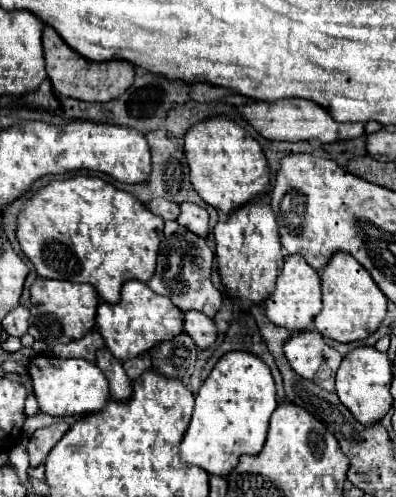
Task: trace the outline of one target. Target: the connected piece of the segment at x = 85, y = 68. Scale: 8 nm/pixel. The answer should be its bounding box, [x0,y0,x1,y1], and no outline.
[43,26,135,102]

